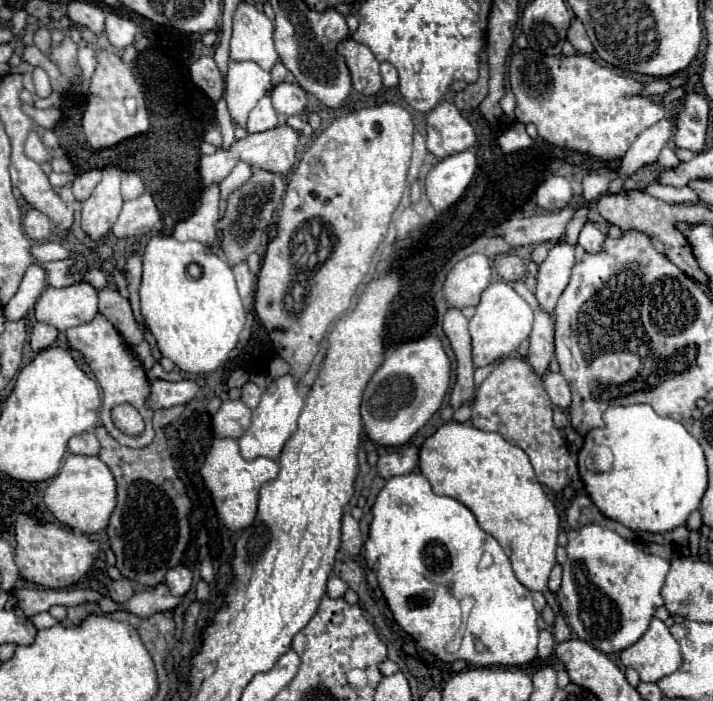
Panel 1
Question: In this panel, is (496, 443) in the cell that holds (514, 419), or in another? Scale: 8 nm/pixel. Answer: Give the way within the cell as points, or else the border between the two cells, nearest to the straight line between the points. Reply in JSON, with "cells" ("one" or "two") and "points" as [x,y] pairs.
{"cells":"two","points":[[469,422],[483,431],[498,431],[507,441],[521,447],[529,456],[529,461],[532,463],[539,483],[548,491]]}

